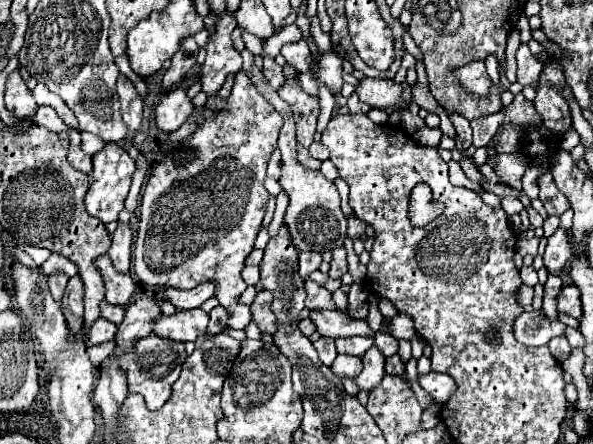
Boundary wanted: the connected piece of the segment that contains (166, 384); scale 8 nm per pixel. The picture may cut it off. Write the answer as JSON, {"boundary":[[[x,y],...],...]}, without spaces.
{"boundary":[[[149,335],[137,339],[135,351],[121,355],[119,369],[127,375],[127,389],[129,393],[139,393],[145,397],[145,405],[149,411],[157,411],[171,395],[171,383],[179,377],[181,365],[185,361],[185,345],[175,343],[173,339],[159,339],[157,335]]]}

